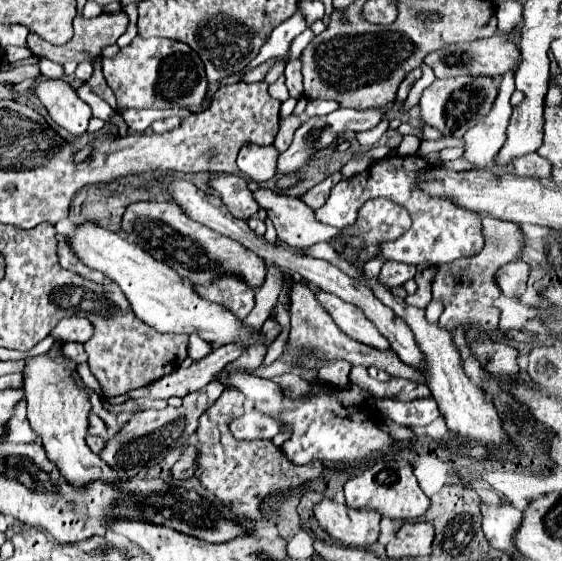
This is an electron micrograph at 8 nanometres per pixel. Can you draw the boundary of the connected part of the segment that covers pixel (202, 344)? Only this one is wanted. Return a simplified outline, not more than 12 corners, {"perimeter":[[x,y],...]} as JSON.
{"perimeter":[[197,334],[189,336],[189,358],[201,360],[213,348]]}

